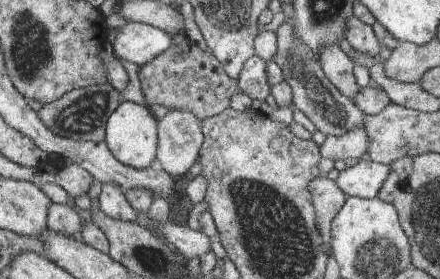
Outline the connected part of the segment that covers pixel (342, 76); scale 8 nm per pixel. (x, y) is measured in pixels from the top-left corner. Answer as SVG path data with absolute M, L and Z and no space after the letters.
M329 45L321 49L319 55L321 65L331 79L331 83L351 100L351 97L357 95L359 88L353 78L353 64L350 57L339 45Z

